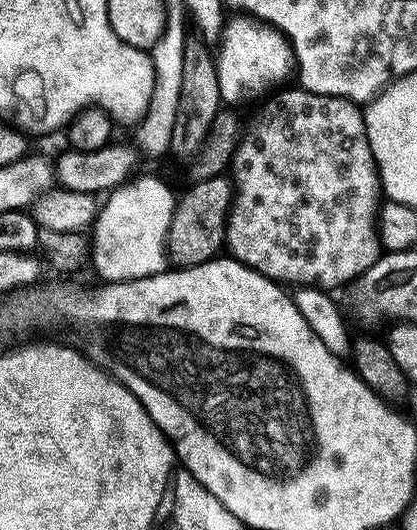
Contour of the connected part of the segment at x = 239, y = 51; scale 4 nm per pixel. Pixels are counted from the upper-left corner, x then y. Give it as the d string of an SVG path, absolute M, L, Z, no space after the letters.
M236 16L225 25L221 37L220 54L216 56L216 71L219 78L220 99L229 107L240 108L250 100L263 99L290 72L293 73L295 55L292 47L275 27L258 23L246 16Z

